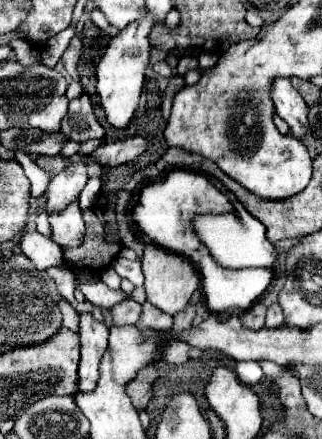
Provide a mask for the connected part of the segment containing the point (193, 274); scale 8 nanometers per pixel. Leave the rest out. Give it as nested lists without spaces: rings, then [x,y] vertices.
[[[145,245],[143,257],[143,273],[145,273],[145,289],[147,301],[159,307],[169,315],[177,315],[189,303],[193,291],[199,287],[197,269],[185,261],[185,257],[173,257],[173,253],[165,253],[165,249],[157,249],[157,245]]]

